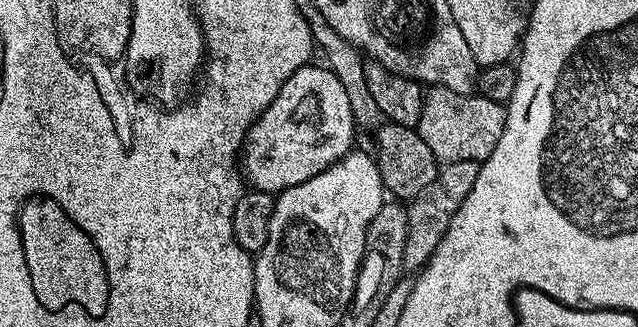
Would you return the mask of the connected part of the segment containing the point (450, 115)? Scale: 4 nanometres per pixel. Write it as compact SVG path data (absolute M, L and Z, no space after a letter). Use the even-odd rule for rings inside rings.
M433 85L425 92L418 130L423 142L430 147L433 155L436 156L440 163L481 162L488 158L490 151L494 151L494 147L498 147L498 139L502 139L504 115L505 110L500 107L494 107L494 102L486 96L459 93L458 91L450 91L441 85Z

